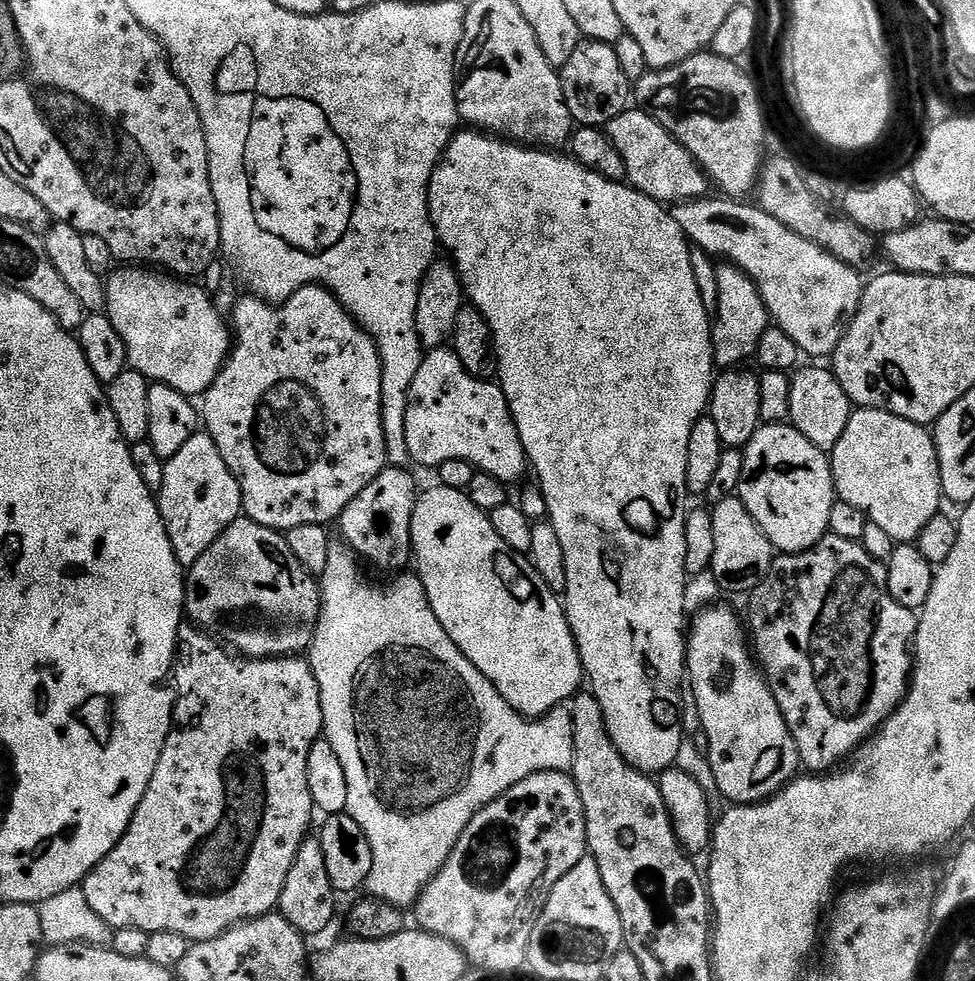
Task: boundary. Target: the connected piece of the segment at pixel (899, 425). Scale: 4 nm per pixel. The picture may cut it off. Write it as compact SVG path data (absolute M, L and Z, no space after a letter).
M856 408L842 430L842 438L830 450L832 481L839 499L858 506L868 522L884 530L896 544L914 542L922 526L941 511L940 463L933 433L925 425L898 418L886 410Z

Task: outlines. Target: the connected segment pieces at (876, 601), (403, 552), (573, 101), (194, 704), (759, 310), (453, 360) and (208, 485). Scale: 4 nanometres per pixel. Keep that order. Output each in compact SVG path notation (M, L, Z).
M831 534L825 536L813 548L805 552L777 555L773 559L766 578L752 589L747 600L748 620L746 616L746 624L750 629L750 644L754 649L755 659L762 669L762 675L768 681L768 688L774 696L774 702L778 704L778 710L782 710L782 718L786 722L788 733L794 738L794 746L800 755L801 765L812 774L831 773L845 757L855 753L856 749L869 739L880 725L896 713L896 709L908 695L910 673L914 663L910 645L916 639L917 613L906 606L898 606L898 602L894 602L894 598L890 598L888 570L883 563L867 554L860 542L838 538Z
M388 466L346 506L338 521L343 543L365 565L373 564L380 572L396 574L412 560L412 511L418 499L418 487L404 466Z
M596 40L581 42L564 67L559 69L559 74L564 101L577 125L603 129L629 107L630 81L618 62L613 45L600 44Z
M192 626L181 627L174 664L176 706L172 713L172 732L166 738L166 746L150 778L150 786L146 786L144 797L130 826L124 831L124 837L102 858L98 866L94 866L82 885L86 902L90 902L90 910L94 910L94 914L98 914L98 918L102 918L109 929L137 928L147 933L174 930L174 934L182 934L190 942L195 942L214 938L233 924L251 920L253 916L264 916L279 905L286 874L290 872L298 846L309 833L308 823L314 817L314 809L310 786L306 783L306 758L310 756L310 746L321 739L324 731L322 698L314 670L307 659L300 656L231 660L223 650L211 635Z
M726 264L717 269L716 277L719 304L712 327L712 358L719 369L730 370L755 357L757 344L770 326L770 317L752 280L740 269Z
M451 347L434 348L425 351L424 361L414 374L412 389L408 395L406 410L406 446L408 460L424 468L439 469L442 462L461 460L472 465L477 473L492 475L505 486L512 486L515 480L524 476L529 467L528 456L518 438L516 423L508 409L504 392L495 383L487 384L473 373L466 371Z
M198 430L178 450L178 454L171 456L164 465L164 481L158 493L160 513L164 519L164 525L168 531L170 542L176 551L178 562L182 566L191 566L202 558L206 550L223 532L242 516L242 497L240 494L240 481L236 475L226 466L214 438L209 436L207 431Z

